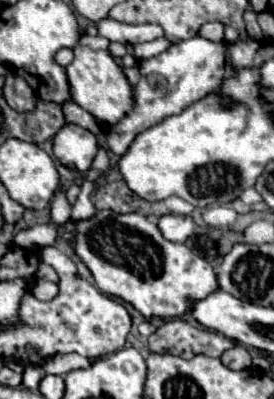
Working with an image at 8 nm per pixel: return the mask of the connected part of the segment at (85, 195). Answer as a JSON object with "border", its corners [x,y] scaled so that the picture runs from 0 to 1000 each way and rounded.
{"border":[[[314,451],[299,461],[299,476],[292,476],[292,491],[263,521],[263,541],[255,541],[255,556],[299,556],[299,551],[328,551],[328,541],[343,541],[350,521],[336,516],[336,501],[328,501],[328,481],[343,476],[343,461],[328,451]]]}

